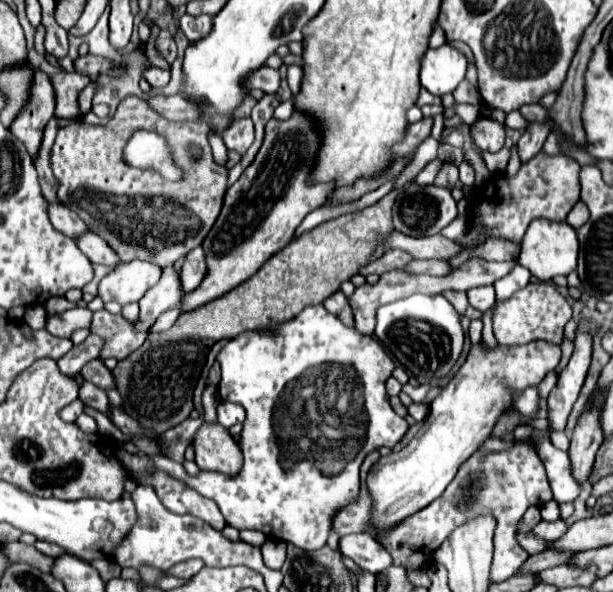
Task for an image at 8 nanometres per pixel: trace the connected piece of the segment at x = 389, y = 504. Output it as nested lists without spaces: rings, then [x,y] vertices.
[[[539,340],[517,348],[497,346],[489,350],[483,344],[473,346],[457,374],[431,402],[429,416],[423,420],[417,436],[403,450],[381,456],[369,470],[367,490],[371,496],[371,518],[367,532],[377,538],[439,498],[455,478],[459,466],[489,438],[493,420],[497,420],[505,408],[513,406],[509,404],[509,388],[521,390],[529,384],[539,384],[559,360],[559,346]]]

